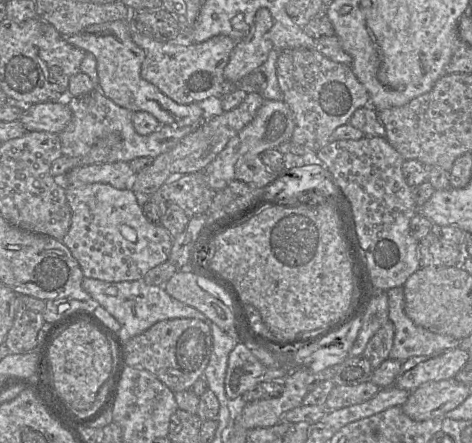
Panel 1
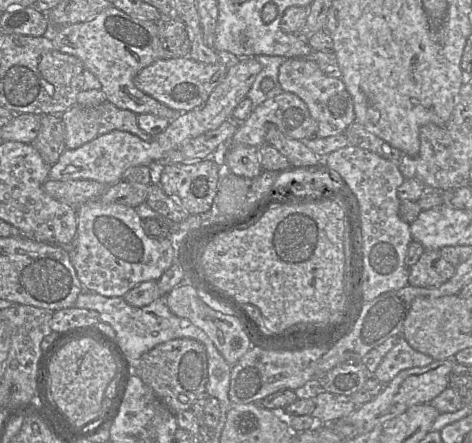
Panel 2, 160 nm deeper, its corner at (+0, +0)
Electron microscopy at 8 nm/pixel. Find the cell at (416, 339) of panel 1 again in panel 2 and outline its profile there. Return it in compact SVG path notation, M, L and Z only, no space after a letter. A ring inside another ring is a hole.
M400 335L395 346L386 353L378 368L373 373L384 385L388 384L400 371L424 367L434 360L429 355L413 349L405 338Z

